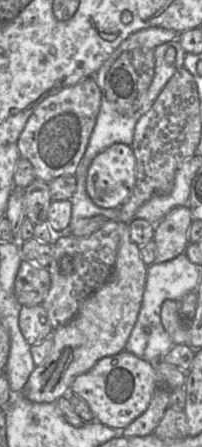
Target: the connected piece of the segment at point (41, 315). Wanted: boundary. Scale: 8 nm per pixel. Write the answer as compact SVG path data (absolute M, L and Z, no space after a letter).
M42 305L22 306L19 326L23 337L30 346L49 338L53 333L48 313Z

